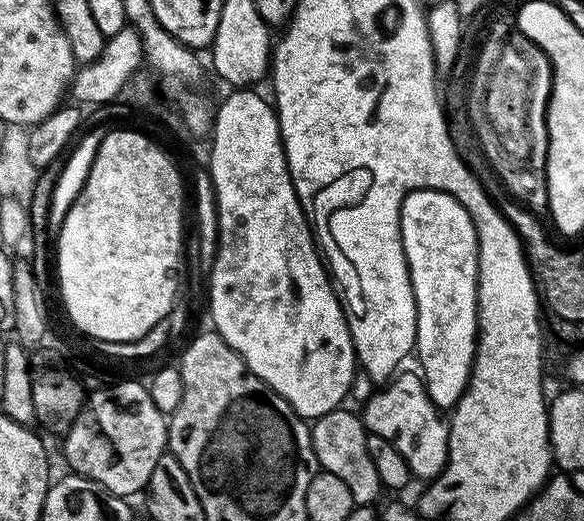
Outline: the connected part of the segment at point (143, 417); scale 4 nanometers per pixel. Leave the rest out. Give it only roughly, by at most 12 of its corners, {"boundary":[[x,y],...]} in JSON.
{"boundary":[[146,385],[90,391],[69,427],[72,471],[112,494],[146,487],[168,419]]}

